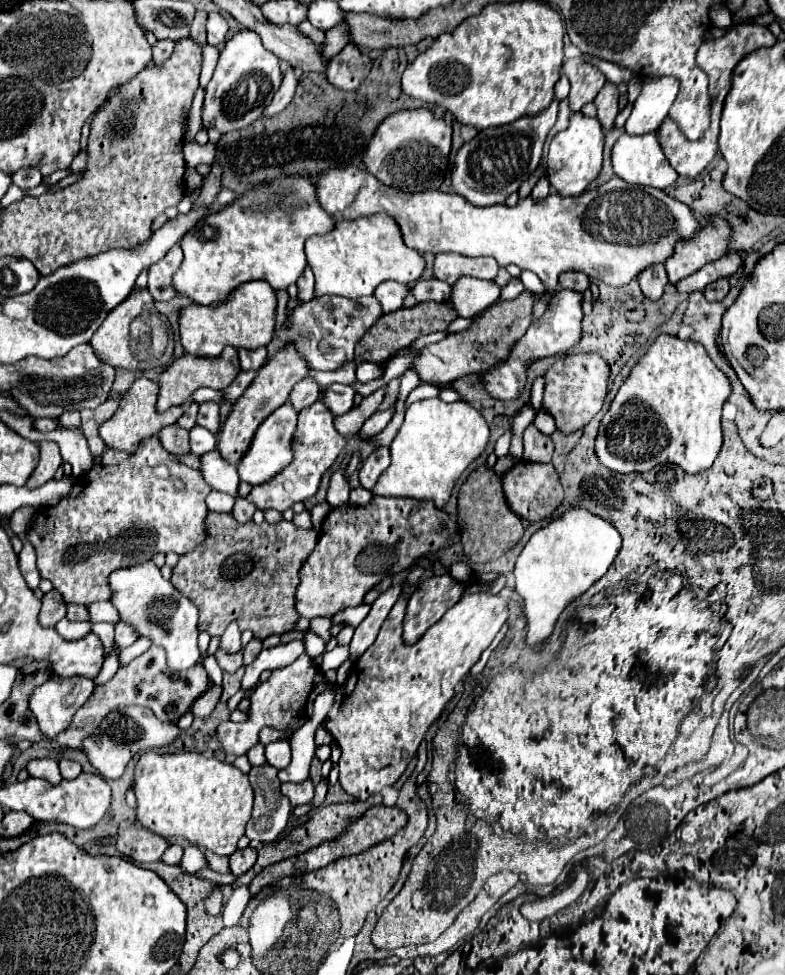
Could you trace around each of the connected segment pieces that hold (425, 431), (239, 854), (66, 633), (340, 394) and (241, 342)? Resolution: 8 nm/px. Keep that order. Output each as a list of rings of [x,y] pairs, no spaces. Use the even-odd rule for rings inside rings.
[[[424,399],[416,401],[406,409],[406,419],[404,425],[400,427],[398,435],[390,443],[390,453],[392,453],[392,463],[390,467],[380,475],[376,485],[372,487],[374,495],[382,497],[408,497],[408,499],[418,499],[418,501],[432,501],[438,509],[446,505],[450,499],[450,493],[464,473],[464,469],[484,451],[486,443],[490,437],[490,429],[486,419],[466,401],[456,401],[456,403],[444,403],[440,399]]]
[[[246,847],[246,849],[242,849],[242,851],[234,851],[234,853],[230,855],[230,869],[232,869],[232,873],[234,873],[236,877],[242,875],[244,871],[252,869],[254,863],[256,863],[256,851],[254,851],[252,847]]]
[[[62,619],[62,621],[58,621],[58,625],[54,629],[56,629],[56,633],[60,633],[62,639],[76,641],[76,639],[82,639],[88,635],[90,623],[72,623],[68,619]]]
[[[332,383],[322,393],[322,401],[328,403],[328,409],[332,409],[334,415],[344,415],[354,407],[354,389],[352,389],[352,385]]]
[[[250,281],[232,291],[232,295],[212,307],[188,305],[180,311],[180,341],[190,355],[218,357],[226,345],[236,349],[258,349],[272,341],[276,327],[276,291],[268,281]]]

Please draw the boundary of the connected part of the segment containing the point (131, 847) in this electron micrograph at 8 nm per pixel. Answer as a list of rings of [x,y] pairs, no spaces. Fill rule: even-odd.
[[[122,821],[118,827],[118,837],[116,837],[116,849],[134,859],[136,863],[152,863],[160,861],[164,849],[168,847],[168,839],[158,837],[156,833],[140,827],[138,823]]]

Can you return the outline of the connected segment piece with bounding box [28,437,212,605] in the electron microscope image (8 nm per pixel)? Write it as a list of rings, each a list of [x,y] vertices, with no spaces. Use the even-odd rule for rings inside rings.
[[[156,437],[144,439],[136,453],[108,449],[88,473],[76,479],[68,497],[54,507],[40,507],[36,511],[34,523],[28,529],[28,541],[36,551],[40,577],[52,581],[66,603],[88,605],[94,601],[108,601],[110,587],[106,579],[112,571],[148,561],[156,553],[174,551],[182,555],[194,551],[204,541],[204,517],[208,515],[204,499],[210,491],[202,473],[178,463]]]

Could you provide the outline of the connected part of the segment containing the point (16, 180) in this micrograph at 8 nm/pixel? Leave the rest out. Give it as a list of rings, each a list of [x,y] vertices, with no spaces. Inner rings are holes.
[[[28,167],[28,169],[20,169],[18,173],[12,173],[12,183],[18,185],[20,189],[28,189],[28,187],[38,187],[42,183],[42,173],[40,169]]]

